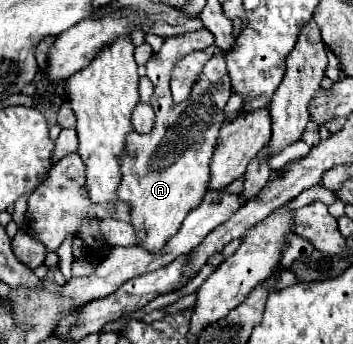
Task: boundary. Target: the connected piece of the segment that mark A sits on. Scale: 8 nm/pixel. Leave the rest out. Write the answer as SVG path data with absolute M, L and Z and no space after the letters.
M188 32L184 36L166 38L160 52L146 62L146 76L154 72L154 96L150 106L156 112L156 124L150 134L132 132L126 138L126 158L122 160L122 182L118 198L130 204L132 226L138 234L138 246L158 252L168 238L182 226L190 210L194 210L208 192L210 160L218 144L218 132L224 124L224 106L232 96L226 60L216 54L208 60L192 86L190 96L176 104L170 90L170 72L178 58L214 44L210 32Z

